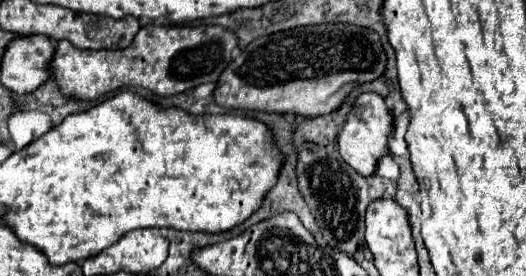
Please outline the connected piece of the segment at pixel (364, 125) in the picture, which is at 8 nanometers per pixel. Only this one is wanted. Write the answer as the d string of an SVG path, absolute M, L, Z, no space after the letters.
M375 92L359 94L355 104L353 104L353 108L351 108L351 112L347 114L347 120L345 120L339 136L337 136L337 146L339 146L339 152L341 152L343 160L355 172L359 172L363 176L373 174L377 158L389 154L387 138L389 138L391 126L393 126L393 118L389 114L389 108L387 108L385 100L379 94L375 94Z

